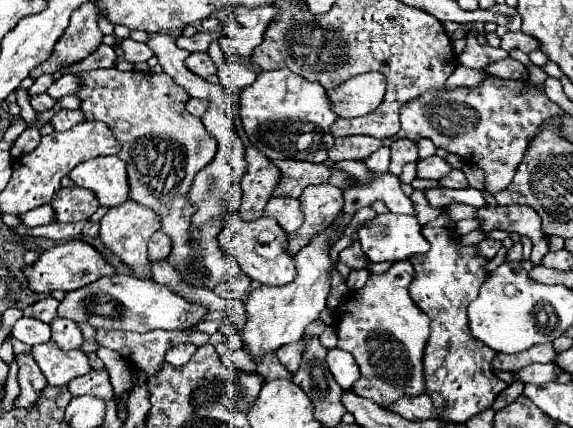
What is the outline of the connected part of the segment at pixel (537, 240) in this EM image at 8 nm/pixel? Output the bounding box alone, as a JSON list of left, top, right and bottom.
[478,205,548,263]

